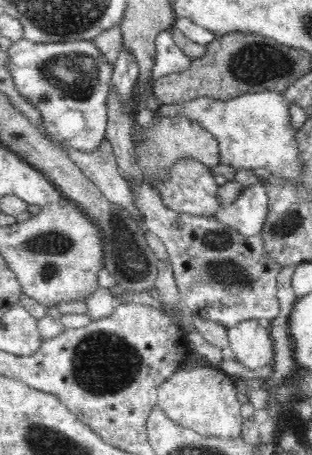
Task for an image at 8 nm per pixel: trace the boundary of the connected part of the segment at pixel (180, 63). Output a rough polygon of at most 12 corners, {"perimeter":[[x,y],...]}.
{"perimeter":[[170,30],[154,39],[152,78],[186,72],[192,59],[177,48]]}

